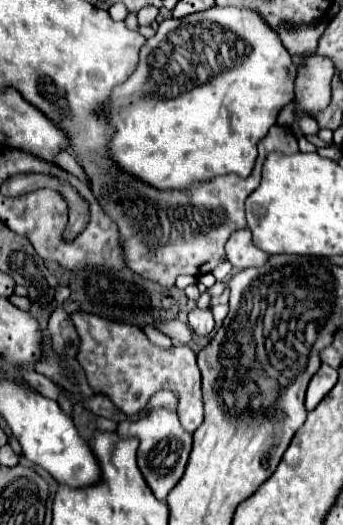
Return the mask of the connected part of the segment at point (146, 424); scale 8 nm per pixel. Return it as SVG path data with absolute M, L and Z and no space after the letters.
M157 407L151 409L149 415L141 417L139 421L123 421L119 423L117 431L123 437L139 437L139 449L137 449L137 465L147 481L147 485L151 487L153 495L161 501L165 501L167 493L177 485L177 481L181 479L189 453L191 453L191 445L193 445L193 435L189 431L183 429L179 415L175 409L167 409L167 407Z

